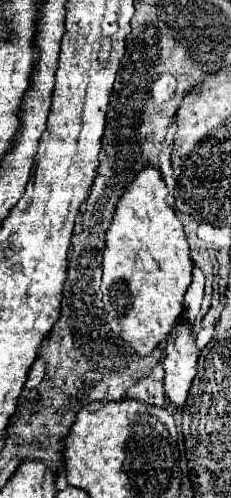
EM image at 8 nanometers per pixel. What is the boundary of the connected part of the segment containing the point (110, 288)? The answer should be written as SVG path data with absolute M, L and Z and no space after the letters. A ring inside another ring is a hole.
M143 167L129 183L117 201L105 239L101 293L111 297L111 303L105 303L107 321L137 355L145 357L169 335L175 319L183 315L183 297L193 267L183 225L167 203L167 187L157 167Z

